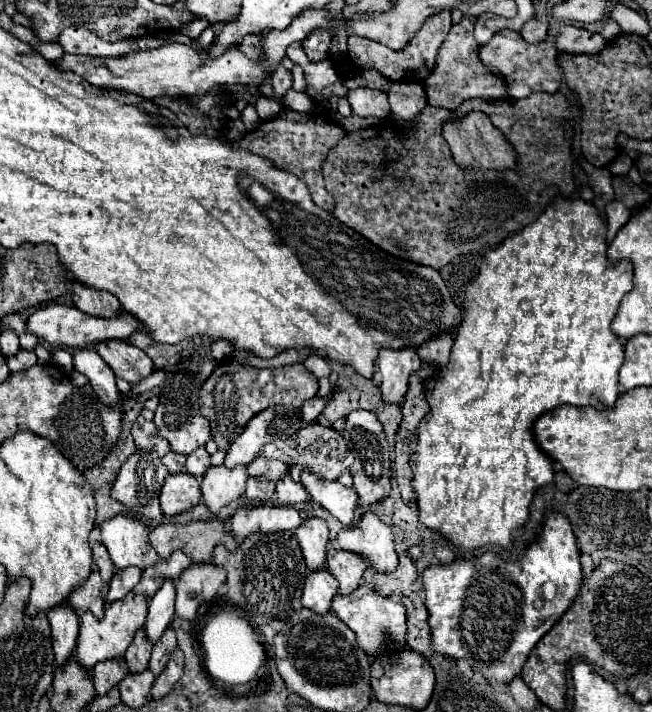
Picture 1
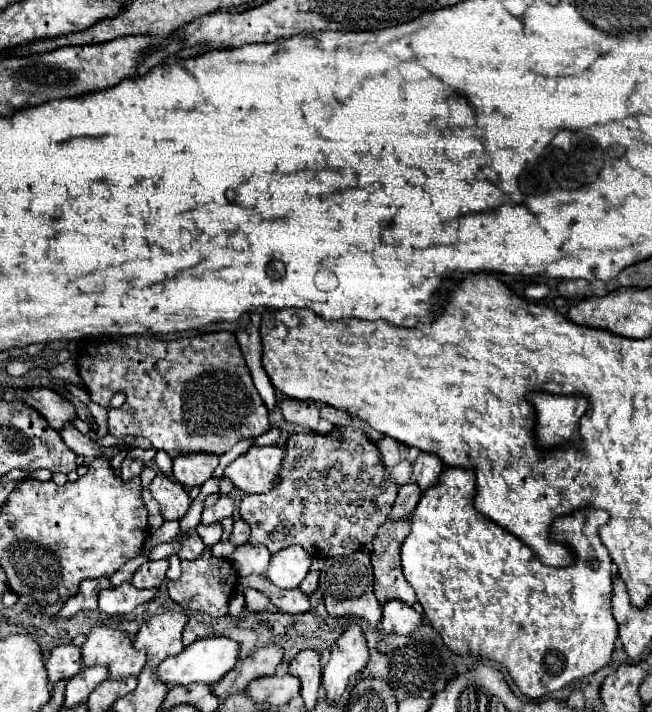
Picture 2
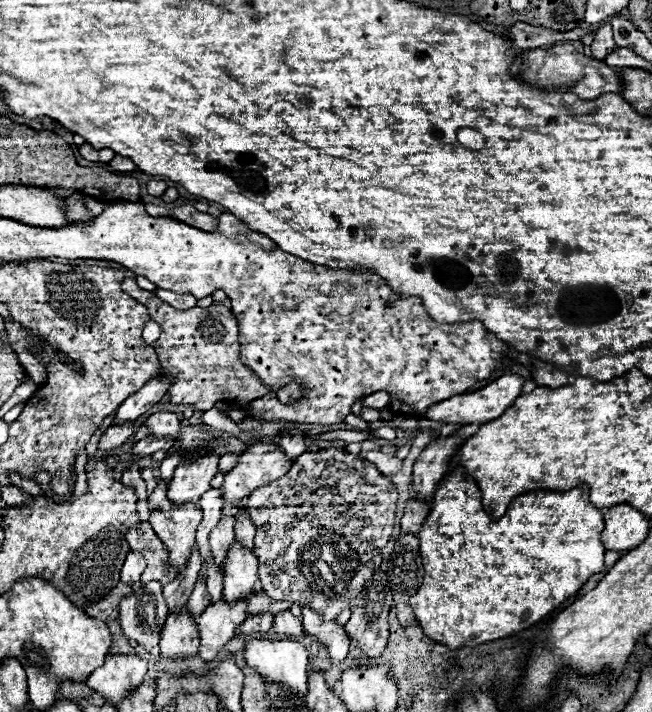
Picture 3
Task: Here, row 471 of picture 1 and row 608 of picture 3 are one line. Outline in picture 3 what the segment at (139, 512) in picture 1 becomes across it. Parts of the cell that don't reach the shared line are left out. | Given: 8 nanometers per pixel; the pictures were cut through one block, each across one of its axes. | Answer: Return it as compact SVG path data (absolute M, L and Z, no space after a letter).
M158 582L134 586L134 592L120 604L120 626L126 638L134 640L154 658L160 658L158 642L166 618L168 606Z

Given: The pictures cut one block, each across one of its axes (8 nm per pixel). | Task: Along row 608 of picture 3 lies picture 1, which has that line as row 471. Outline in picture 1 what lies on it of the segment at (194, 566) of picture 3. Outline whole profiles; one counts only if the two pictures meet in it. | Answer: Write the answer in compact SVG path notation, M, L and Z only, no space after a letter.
M166 452L166 456L162 458L162 464L174 474L174 472L184 472L184 462L186 462L186 456L184 454L178 454L178 452Z

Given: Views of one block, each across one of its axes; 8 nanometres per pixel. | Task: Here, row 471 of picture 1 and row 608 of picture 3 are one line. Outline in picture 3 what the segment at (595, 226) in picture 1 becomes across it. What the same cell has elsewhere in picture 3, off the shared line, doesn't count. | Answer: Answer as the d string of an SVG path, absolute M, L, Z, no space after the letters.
M454 468L440 484L438 490L434 494L432 506L430 506L430 514L426 518L426 522L422 524L422 530L418 534L420 538L420 556L422 556L422 564L424 564L424 580L420 590L408 600L408 604L412 606L418 626L424 630L426 636L430 636L432 640L438 640L440 644L450 644L450 648L460 648L460 646L476 646L476 644L484 644L484 642L492 642L504 636L510 636L518 630L524 630L532 624L536 624L538 620L542 620L542 616L546 616L550 610L554 610L556 606L560 606L566 598L574 596L584 584L586 580L604 570L604 552L606 548L602 548L600 542L600 532L604 528L604 520L598 508L594 508L588 500L590 488L586 484L566 490L566 492L552 492L552 490L532 490L528 494L522 494L518 498L512 500L512 504L508 506L506 514L500 520L492 520L486 514L484 506L482 505L482 494L476 480L468 478L462 474L462 468Z

